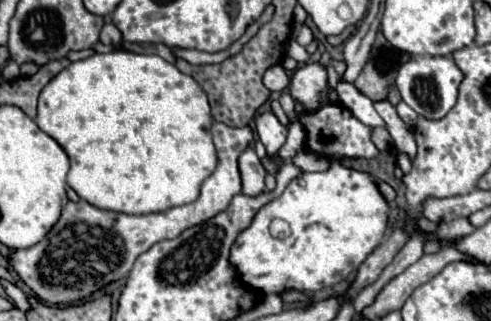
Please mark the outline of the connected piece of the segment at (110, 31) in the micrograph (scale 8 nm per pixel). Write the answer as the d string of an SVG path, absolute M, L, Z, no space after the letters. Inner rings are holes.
M107 23L101 29L101 43L103 45L117 45L117 43L121 43L121 33L119 33L119 29L113 23Z

